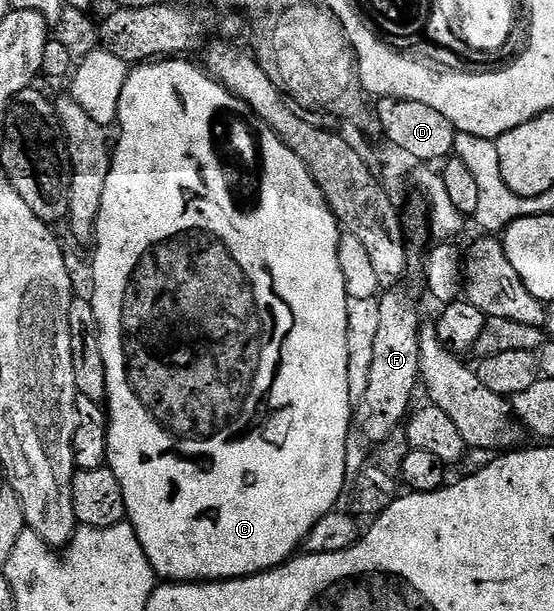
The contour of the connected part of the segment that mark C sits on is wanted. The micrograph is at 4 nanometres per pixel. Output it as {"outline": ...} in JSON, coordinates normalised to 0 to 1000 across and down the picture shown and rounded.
{"outline":[[[285,97],[256,103],[235,111],[233,128],[222,142],[222,155],[215,155],[215,182],[209,203],[218,205],[218,226],[209,226],[208,242],[202,245],[204,272],[193,286],[193,306],[186,313],[186,332],[175,354],[175,385],[168,414],[168,480],[164,491],[171,502],[171,522],[179,522],[182,543],[182,566],[186,568],[186,596],[193,599],[193,674],[197,678],[197,710],[193,728],[197,753],[193,764],[215,784],[215,797],[222,797],[222,817],[231,858],[240,861],[244,876],[273,921],[278,939],[305,954],[361,954],[365,951],[415,951],[433,944],[451,944],[462,938],[480,938],[484,931],[496,931],[513,925],[545,897],[551,879],[583,849],[583,843],[603,838],[610,831],[608,818],[623,807],[623,753],[626,738],[634,732],[634,707],[630,687],[641,682],[641,663],[630,648],[626,627],[626,502],[630,484],[626,470],[619,463],[619,444],[612,440],[612,398],[619,380],[608,367],[608,355],[587,334],[583,313],[569,300],[561,280],[482,208],[482,201],[469,198],[458,185],[428,160],[417,149],[410,149],[386,126],[377,124],[361,105],[347,106],[341,97]]]}

